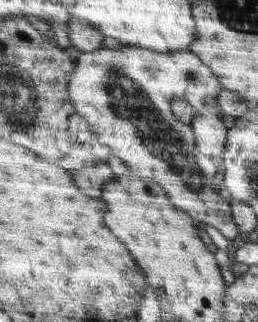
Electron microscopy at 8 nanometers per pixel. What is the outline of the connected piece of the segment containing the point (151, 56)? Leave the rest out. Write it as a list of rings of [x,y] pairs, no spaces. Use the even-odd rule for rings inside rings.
[[[124,46],[120,50],[105,48],[96,52],[86,52],[77,61],[77,68],[71,74],[71,99],[79,104],[79,112],[95,124],[94,132],[103,138],[103,144],[113,146],[115,156],[121,158],[130,168],[145,178],[155,178],[159,186],[171,196],[173,204],[189,212],[195,220],[217,227],[227,238],[239,238],[241,226],[233,218],[233,206],[225,196],[219,196],[215,176],[209,176],[199,164],[199,150],[205,155],[220,160],[227,150],[230,132],[223,120],[223,110],[219,106],[219,94],[225,90],[221,79],[211,65],[207,66],[193,51],[173,53],[156,52],[147,48]],[[183,99],[191,102],[197,110],[194,122],[185,124],[174,113],[173,101]]]

